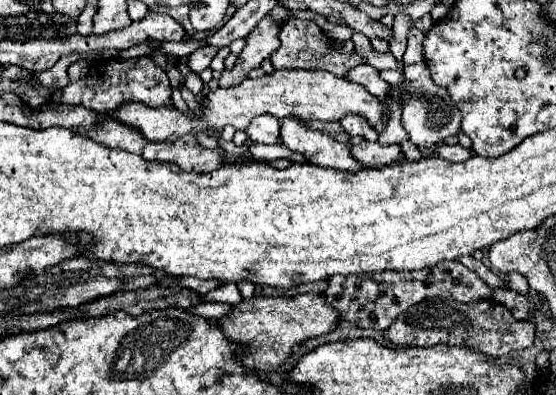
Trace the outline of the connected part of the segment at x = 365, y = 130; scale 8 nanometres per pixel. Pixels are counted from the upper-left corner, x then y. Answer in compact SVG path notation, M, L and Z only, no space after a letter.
M347 114L347 118L341 118L339 122L341 122L343 130L351 136L363 136L369 142L377 142L377 138L379 138L379 132L373 130L373 126L359 114Z

